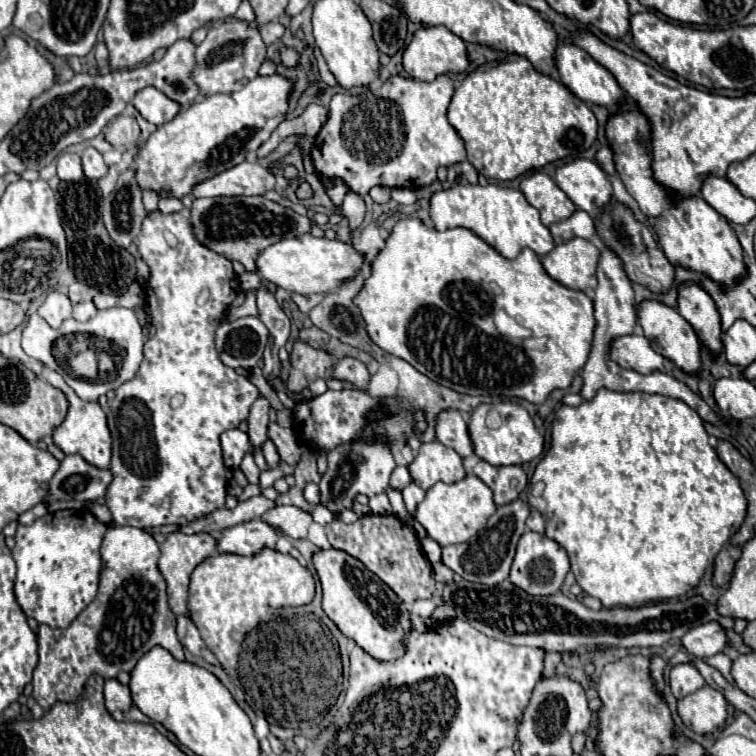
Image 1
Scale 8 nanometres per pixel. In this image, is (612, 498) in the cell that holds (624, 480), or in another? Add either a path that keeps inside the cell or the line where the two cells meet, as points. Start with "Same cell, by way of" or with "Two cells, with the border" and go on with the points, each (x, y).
Same cell, by way of (619, 490)

